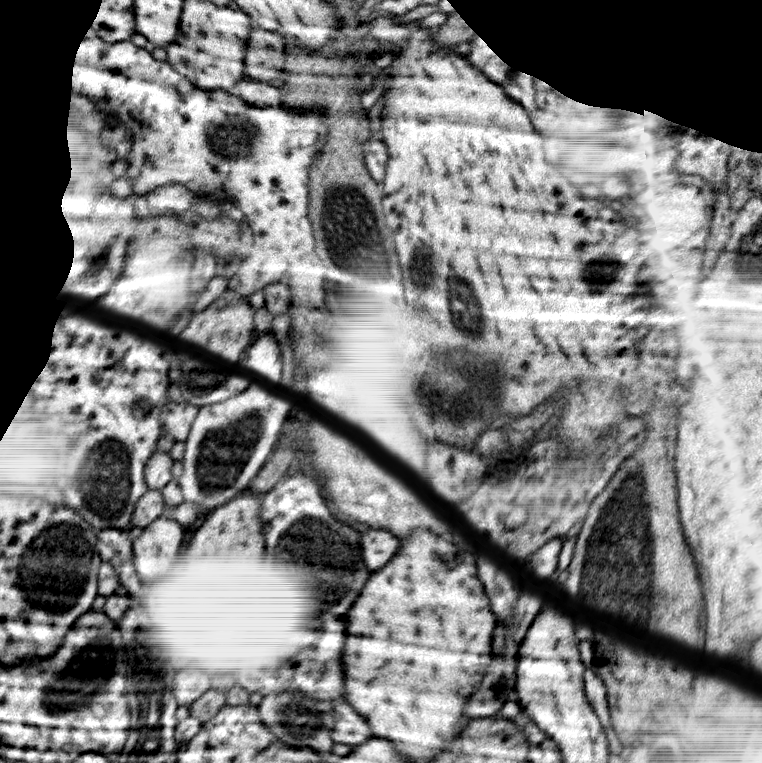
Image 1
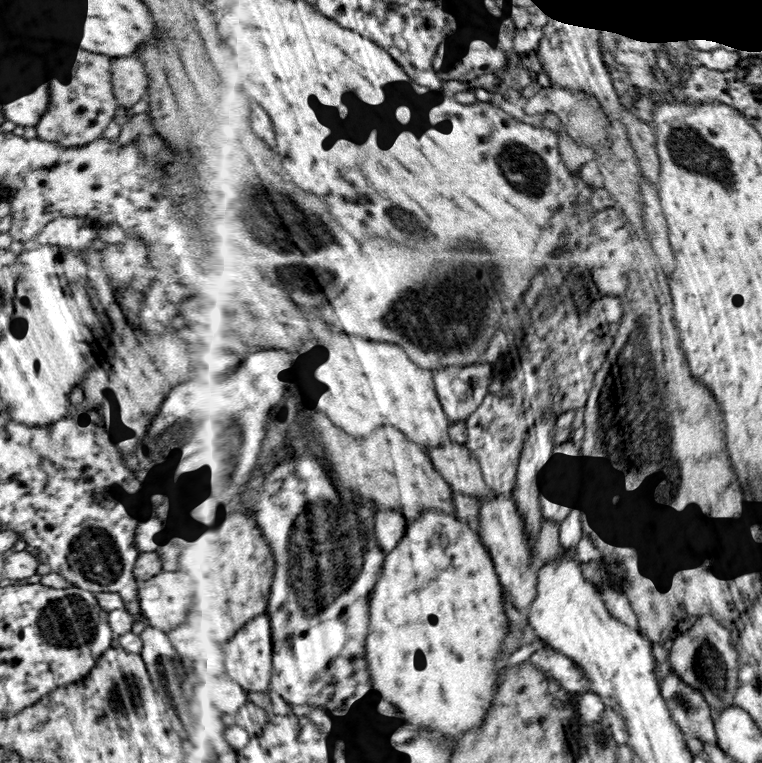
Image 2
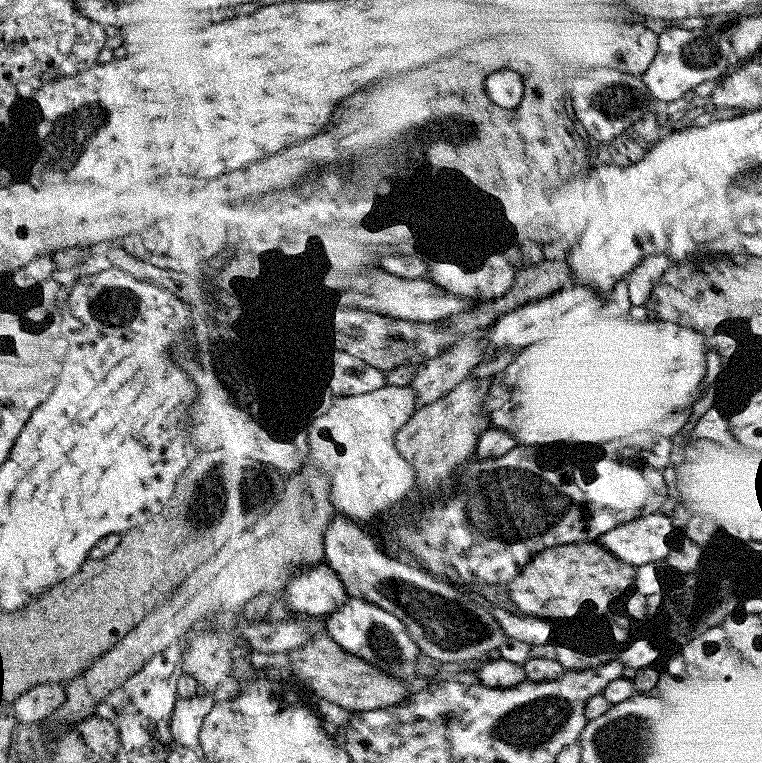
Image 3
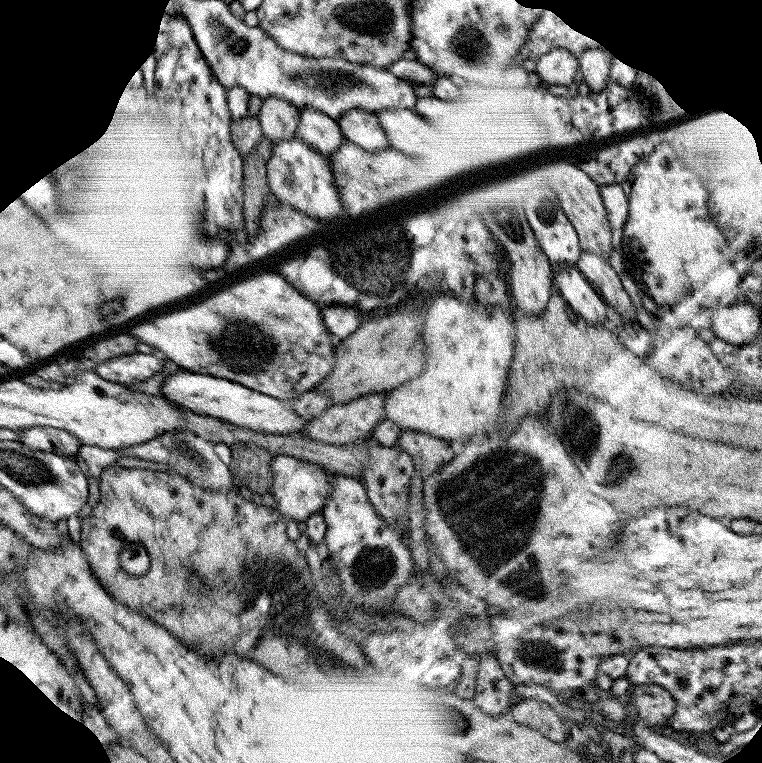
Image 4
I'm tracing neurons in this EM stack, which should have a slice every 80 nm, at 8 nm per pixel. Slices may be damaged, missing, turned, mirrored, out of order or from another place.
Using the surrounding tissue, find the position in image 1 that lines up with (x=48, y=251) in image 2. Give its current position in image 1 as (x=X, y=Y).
(x=167, y=213)

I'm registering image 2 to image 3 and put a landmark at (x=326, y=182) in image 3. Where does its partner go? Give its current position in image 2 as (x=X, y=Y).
(x=646, y=391)

